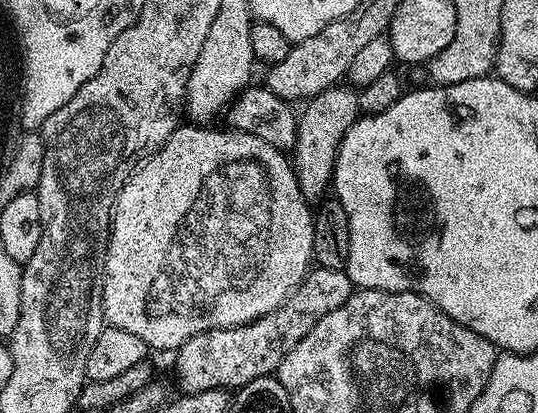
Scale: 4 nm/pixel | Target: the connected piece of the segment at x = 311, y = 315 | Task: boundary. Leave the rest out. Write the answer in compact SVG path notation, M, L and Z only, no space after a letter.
M311 268L298 289L280 307L268 315L247 325L237 325L231 329L204 331L188 339L176 350L178 357L178 385L182 393L199 393L209 389L237 391L242 385L277 374L280 363L324 315L344 307L356 291L345 269Z

